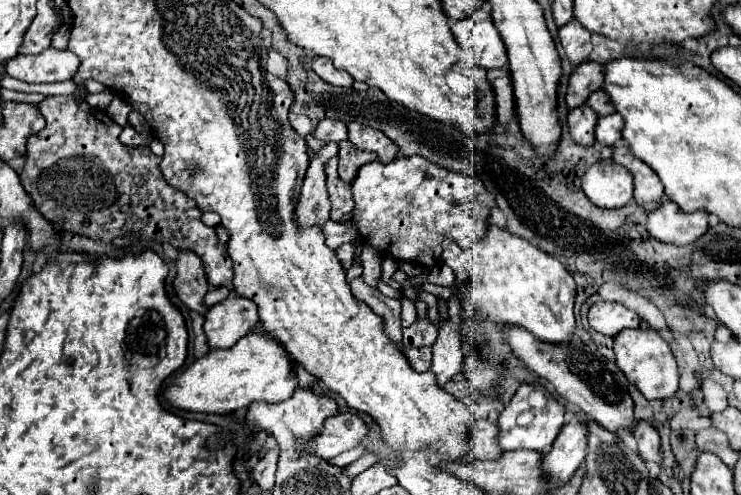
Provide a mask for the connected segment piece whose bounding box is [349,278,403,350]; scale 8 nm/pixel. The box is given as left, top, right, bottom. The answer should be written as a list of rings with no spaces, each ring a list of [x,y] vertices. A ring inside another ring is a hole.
[[[361,278],[349,282],[349,288],[353,292],[355,298],[361,298],[363,302],[367,302],[383,320],[385,320],[385,332],[391,338],[391,342],[403,350],[403,328],[401,328],[401,300],[395,298],[387,298],[383,296],[379,290],[367,286]]]

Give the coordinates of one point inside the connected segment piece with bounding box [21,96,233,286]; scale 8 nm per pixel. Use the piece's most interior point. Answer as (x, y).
(78, 174)

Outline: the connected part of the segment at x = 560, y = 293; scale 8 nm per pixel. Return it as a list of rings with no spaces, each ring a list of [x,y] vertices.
[[[493,224],[489,226],[487,238],[473,242],[473,246],[469,250],[459,248],[451,240],[443,242],[443,262],[455,272],[453,292],[461,300],[461,344],[463,344],[463,352],[469,354],[471,350],[477,350],[477,354],[483,362],[507,368],[519,384],[537,382],[537,378],[531,374],[531,370],[513,354],[513,350],[505,338],[507,328],[525,328],[527,332],[531,332],[541,342],[571,344],[571,336],[575,332],[573,302],[575,302],[575,294],[577,294],[577,286],[575,286],[573,276],[553,256],[545,254],[543,250],[531,246],[527,240],[513,236],[507,230],[501,230]]]

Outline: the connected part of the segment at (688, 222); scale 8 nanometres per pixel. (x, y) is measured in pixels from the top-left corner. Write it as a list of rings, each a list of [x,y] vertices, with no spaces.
[[[665,200],[661,202],[661,206],[647,212],[647,230],[653,238],[661,242],[673,246],[685,246],[695,242],[699,236],[707,232],[709,228],[707,220],[709,214],[703,208],[687,214],[671,200]]]

